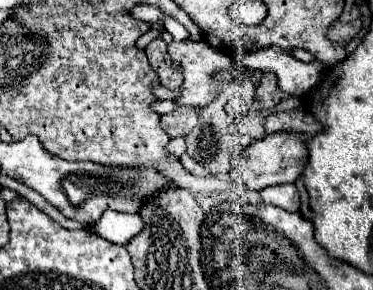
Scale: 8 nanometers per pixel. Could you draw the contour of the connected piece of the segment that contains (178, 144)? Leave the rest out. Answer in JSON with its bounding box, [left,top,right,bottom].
[165,138,187,160]

